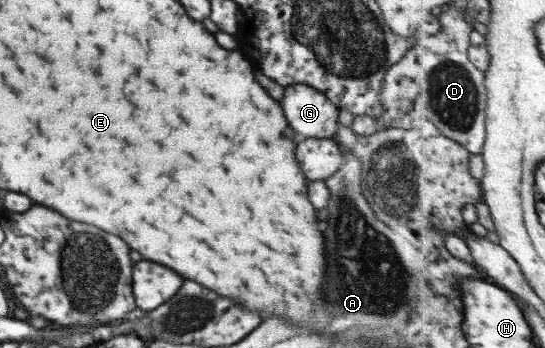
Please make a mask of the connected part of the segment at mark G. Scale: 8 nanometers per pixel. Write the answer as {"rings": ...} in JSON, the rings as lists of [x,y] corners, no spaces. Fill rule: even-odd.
{"rings":[[[291,84],[284,90],[283,99],[277,103],[298,138],[335,139],[339,109],[323,93],[305,84]]]}

